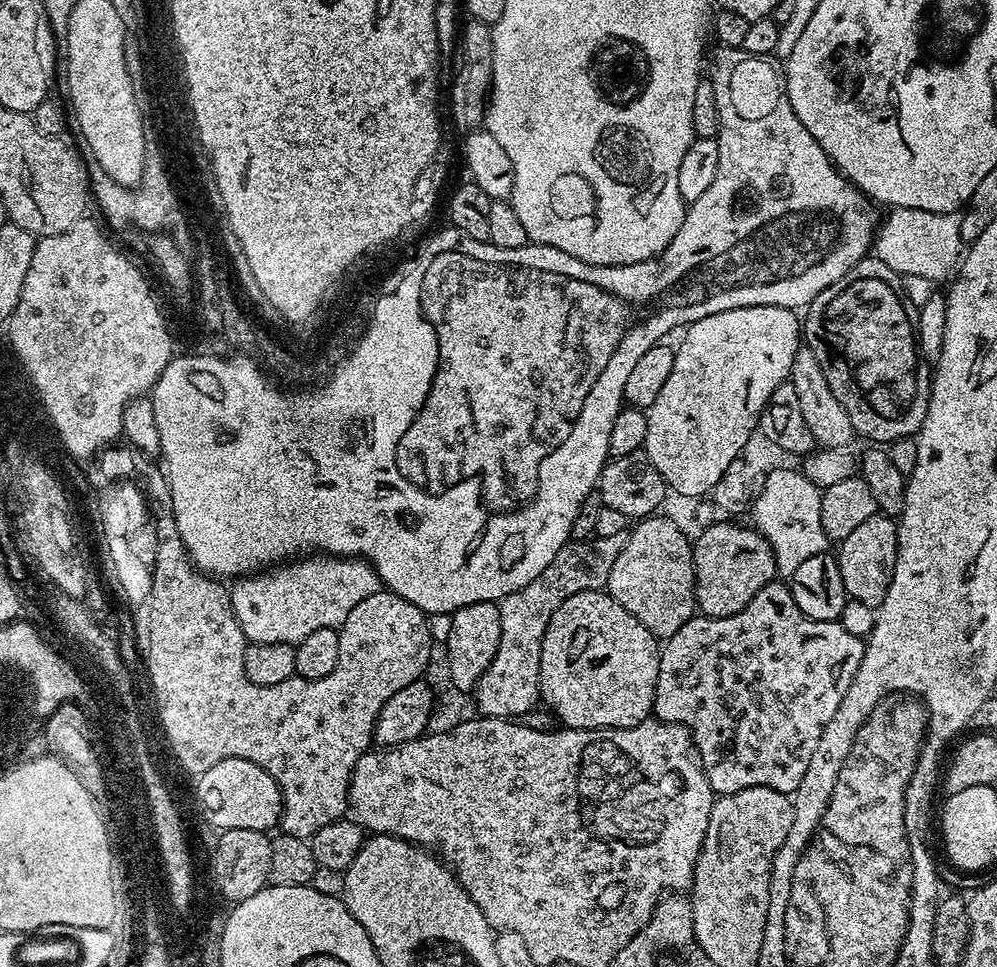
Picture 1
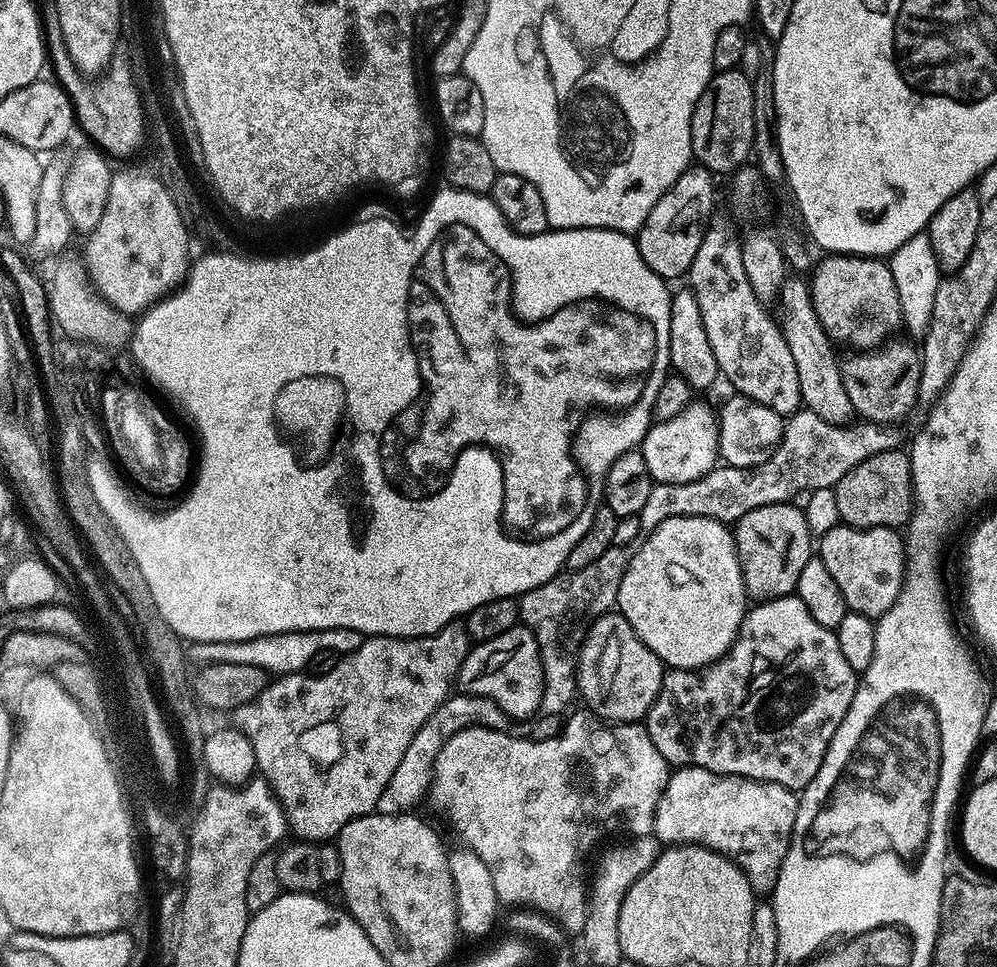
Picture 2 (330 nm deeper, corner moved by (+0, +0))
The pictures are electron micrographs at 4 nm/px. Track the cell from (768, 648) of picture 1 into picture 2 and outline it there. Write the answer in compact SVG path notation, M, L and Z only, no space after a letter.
M794 594L783 596L777 600L765 600L749 607L744 614L740 633L736 636L732 647L715 664L709 664L701 672L686 668L673 668L665 671L658 698L653 702L652 709L646 717L646 727L654 746L658 746L658 754L662 754L662 758L666 758L669 765L705 768L718 774L745 776L751 780L770 782L783 788L803 790L814 778L814 774L818 774L818 766L822 766L822 758L826 758L830 738L834 738L834 730L842 726L842 718L846 718L846 710L850 710L850 702L854 702L857 683L858 674L842 655L835 631L826 626L818 626L810 610L806 610L806 606Z

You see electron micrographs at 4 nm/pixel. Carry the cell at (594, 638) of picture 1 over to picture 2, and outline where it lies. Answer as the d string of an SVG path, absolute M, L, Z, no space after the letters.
M613 610L599 616L588 627L588 636L580 647L578 696L585 700L587 711L605 722L630 724L647 717L658 698L666 666L634 634L630 622Z

